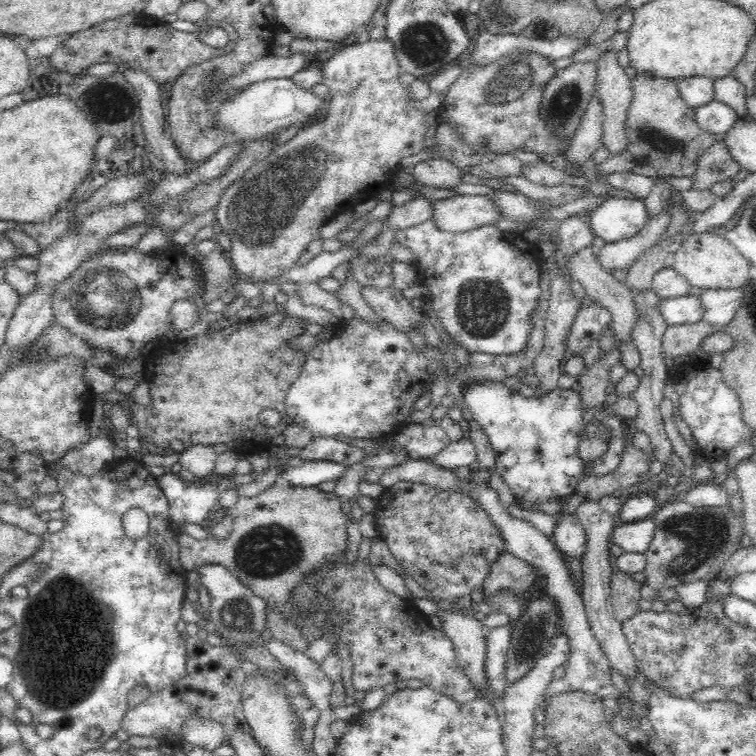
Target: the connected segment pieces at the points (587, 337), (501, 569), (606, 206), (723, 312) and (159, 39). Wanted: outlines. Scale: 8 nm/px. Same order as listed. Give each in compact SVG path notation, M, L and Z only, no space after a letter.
M600 305L581 308L564 338L567 357L580 357L598 339L600 330L611 322L610 313Z
M502 550L498 558L492 562L490 572L482 586L484 602L492 594L496 594L500 588L514 588L513 592L520 596L524 595L525 589L530 588L539 572L530 567L525 560L514 556L511 552Z
M609 197L604 200L600 206L586 216L589 222L589 228L593 236L603 238L604 242L616 242L616 240L628 238L636 234L640 228L647 224L647 209L643 200L634 198L614 198Z
M702 289L698 295L700 303L704 307L700 321L717 327L724 327L736 314L742 296L744 294L736 289Z
M140 11L119 16L114 20L95 24L84 32L72 34L74 40L80 42L76 52L70 51L68 42L57 44L55 47L46 48L45 58L42 63L51 63L58 70L66 70L70 74L80 75L84 68L101 62L111 62L119 66L135 68L145 72L157 83L172 82L180 76L180 72L188 66L194 66L223 54L232 53L237 44L237 32L227 22L219 21L218 26L229 34L229 41L224 48L213 48L198 39L197 33L178 31L161 19L152 19L142 15Z

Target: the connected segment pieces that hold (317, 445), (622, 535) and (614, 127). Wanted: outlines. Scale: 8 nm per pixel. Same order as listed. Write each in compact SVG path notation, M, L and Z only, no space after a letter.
M313 435L299 456L304 460L330 461L350 466L362 460L364 452L355 445L339 441L336 437Z
M650 518L622 523L613 528L609 542L619 546L622 552L642 554L652 540L652 528L655 524L653 519Z
M612 47L606 48L599 54L596 60L597 66L597 83L595 90L599 94L603 109L603 136L601 138L601 145L606 148L609 155L618 155L627 151L627 139L624 130L624 120L626 120L626 108L628 102L632 100L632 89L630 89L630 77L624 71L624 67L618 63L617 51Z

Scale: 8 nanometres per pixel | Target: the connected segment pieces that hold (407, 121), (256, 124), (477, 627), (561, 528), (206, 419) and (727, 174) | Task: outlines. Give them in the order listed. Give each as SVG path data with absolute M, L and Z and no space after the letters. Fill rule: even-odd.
M385 36L382 39L363 38L353 45L347 44L345 47L333 49L329 53L329 57L326 59L326 64L322 71L323 76L321 83L326 85L330 95L330 101L327 103L323 119L301 129L296 136L288 140L288 142L276 146L265 160L254 164L249 170L246 170L246 173L239 180L228 184L214 208L216 213L216 230L229 237L231 248L228 252L228 257L230 263L232 263L234 273L238 274L238 276L243 276L244 280L261 283L276 276L280 277L284 272L300 264L299 258L302 256L304 250L306 250L308 244L312 242L312 239L318 236L319 228L338 215L346 213L347 211L353 211L357 205L374 199L377 194L387 190L393 183L393 178L399 168L400 160L423 150L427 130L429 130L432 125L436 125L439 121L437 118L439 108L429 111L425 111L423 108L422 110L418 109L417 103L421 100L416 100L412 97L410 85L400 82L399 76L402 70L399 67L394 47Z
M268 79L248 85L242 92L233 96L231 101L218 107L215 119L220 126L232 130L230 140L256 141L278 135L282 128L296 124L297 121L308 120L313 113L322 116L320 99L310 89L304 90L296 86L292 79Z
M438 609L434 615L441 619L441 630L450 638L457 660L474 689L484 691L487 686L487 674L484 673L486 659L487 631L475 620L472 613L464 611L449 612Z
M559 510L554 514L554 517L555 522L550 538L556 543L564 556L572 556L572 558L580 560L586 548L584 527L581 526L575 513L569 514Z
M278 310L272 316L252 318L248 321L238 321L219 330L209 331L182 340L182 344L174 344L170 348L162 348L160 356L152 356L152 360L144 360L148 374L150 404L143 406L131 398L123 402L131 414L132 425L138 428L138 436L149 444L172 448L178 453L190 444L213 446L227 444L230 449L242 452L261 452L262 446L268 446L272 438L282 434L291 424L285 409L285 396L292 382L298 378L300 368L304 364L304 351L284 347L284 340L294 340L294 336L302 334L302 319ZM272 408L282 417L281 422L270 428L264 426L258 415L262 410Z
M717 141L698 160L696 173L690 177L693 186L688 190L710 190L715 183L731 180L740 170L740 166L729 155L723 142Z

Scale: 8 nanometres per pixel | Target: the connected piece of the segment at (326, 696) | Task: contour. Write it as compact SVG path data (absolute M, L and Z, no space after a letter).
M274 638L261 643L277 662L296 674L299 684L304 687L304 695L318 708L321 713L320 717L331 719L330 694L333 690L333 683L330 683L322 673L321 666L312 662L306 653L296 651L288 644Z

